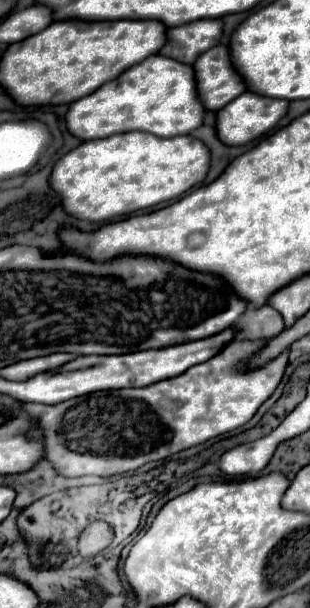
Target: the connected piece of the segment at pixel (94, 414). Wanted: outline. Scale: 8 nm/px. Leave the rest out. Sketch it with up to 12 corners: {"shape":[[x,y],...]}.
{"shape":[[268,339],[148,387],[24,407],[62,475],[120,475],[248,423]]}

